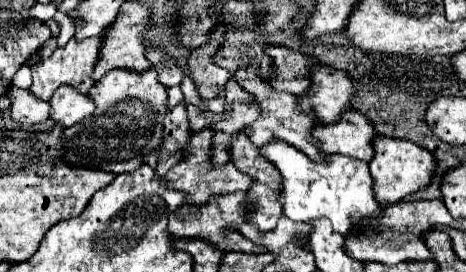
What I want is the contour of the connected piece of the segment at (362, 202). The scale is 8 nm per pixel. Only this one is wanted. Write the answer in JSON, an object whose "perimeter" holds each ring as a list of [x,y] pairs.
{"perimeter":[[[270,142],[268,146],[262,146],[260,152],[276,164],[284,178],[284,216],[294,222],[314,222],[318,218],[328,218],[334,226],[334,232],[342,236],[368,238],[376,234],[376,226],[372,222],[378,222],[384,216],[384,206],[374,196],[374,178],[370,176],[366,162],[346,158],[342,154],[332,154],[328,164],[316,164],[306,154],[302,154],[294,146],[288,146],[286,142]]]}

